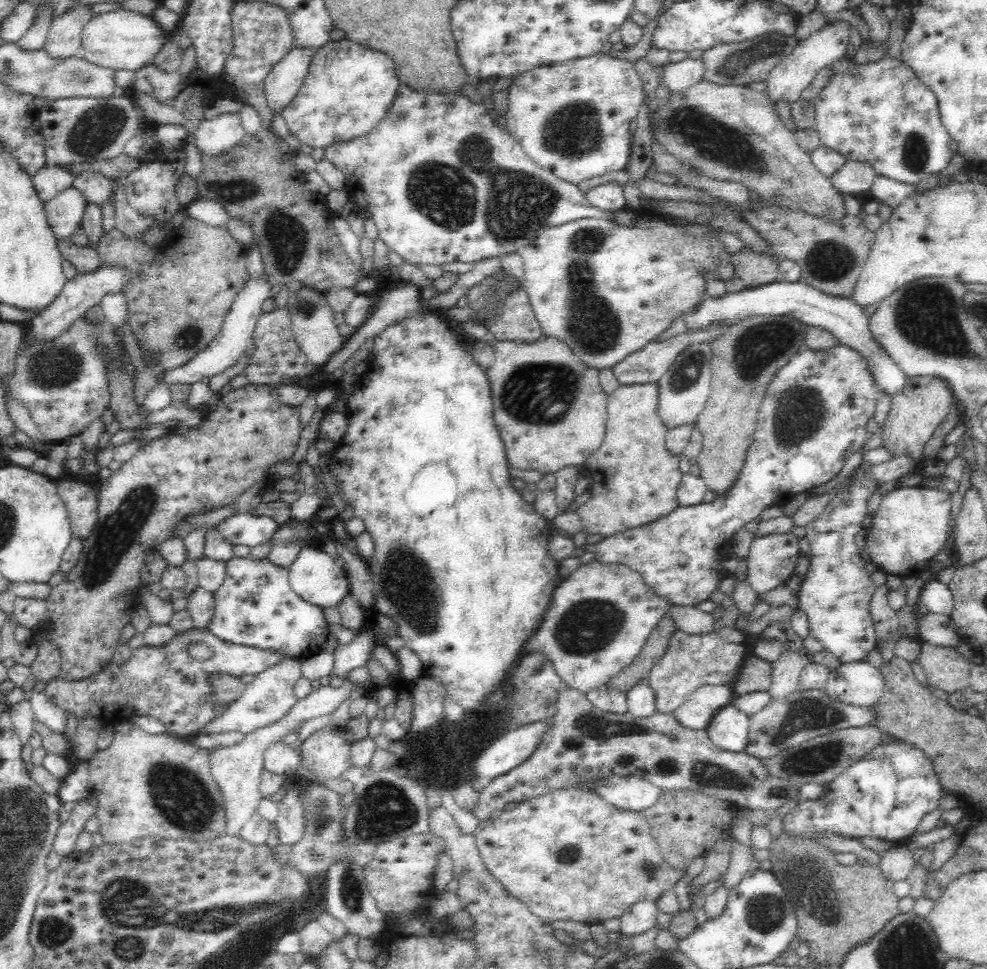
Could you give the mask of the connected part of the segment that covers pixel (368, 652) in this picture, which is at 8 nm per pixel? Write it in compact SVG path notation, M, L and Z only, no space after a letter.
M370 619L355 631L352 640L335 648L336 662L331 674L343 678L352 668L365 666L373 658L374 646L378 638L377 629Z

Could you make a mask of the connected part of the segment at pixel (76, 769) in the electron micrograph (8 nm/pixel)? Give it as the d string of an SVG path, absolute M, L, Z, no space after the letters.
M88 759L74 765L73 769L63 776L57 790L61 803L78 802L80 799L88 796L90 766L91 760Z

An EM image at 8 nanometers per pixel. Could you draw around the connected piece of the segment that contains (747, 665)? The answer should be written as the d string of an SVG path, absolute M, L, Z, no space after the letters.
M755 656L742 663L740 674L734 682L734 694L740 697L749 693L767 691L771 682L771 663Z

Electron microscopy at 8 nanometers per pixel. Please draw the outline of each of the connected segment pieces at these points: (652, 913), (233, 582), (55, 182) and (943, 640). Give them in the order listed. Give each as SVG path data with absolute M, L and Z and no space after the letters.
M638 900L628 907L620 917L620 931L628 935L638 935L657 924L659 908L657 900Z
M249 555L246 558L233 556L226 561L226 578L213 595L215 611L206 629L224 642L269 650L282 659L302 660L306 655L322 648L322 644L328 638L329 624L324 619L323 608L302 600L302 597L298 596L289 585L287 568L274 566L267 558L252 560Z
M54 164L40 168L30 179L36 196L45 206L59 192L72 185L74 177L66 164Z
M928 612L918 618L918 638L934 646L955 647L961 638L951 615L940 615Z

